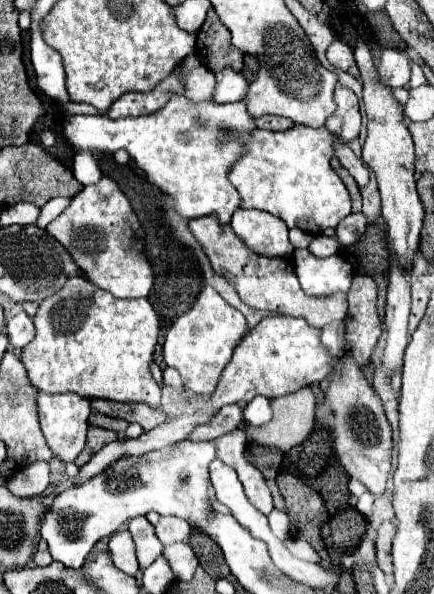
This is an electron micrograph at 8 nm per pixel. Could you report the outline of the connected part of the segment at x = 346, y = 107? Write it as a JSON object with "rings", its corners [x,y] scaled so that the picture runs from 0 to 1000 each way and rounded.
{"rings":[[[776,145],[772,148],[772,172],[776,172],[776,185],[753,202],[749,212],[795,239],[823,232],[827,215],[832,215],[832,192],[827,192],[823,162],[813,158],[813,152],[804,152],[795,145]]]}

